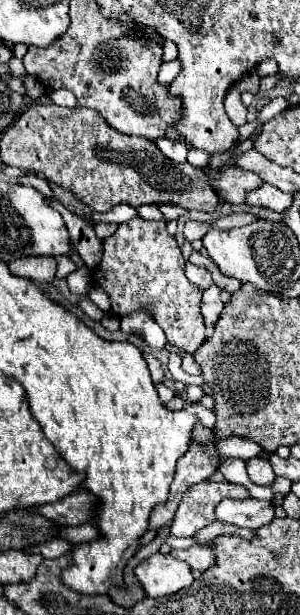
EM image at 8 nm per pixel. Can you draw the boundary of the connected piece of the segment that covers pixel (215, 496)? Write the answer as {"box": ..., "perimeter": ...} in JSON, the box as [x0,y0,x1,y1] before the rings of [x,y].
{"box":[170,482,248,538],"perimeter":[[[198,482],[182,498],[170,534],[176,538],[190,538],[196,530],[206,526],[206,516],[214,516],[214,508],[224,498],[248,498],[246,488],[228,482]]]}

